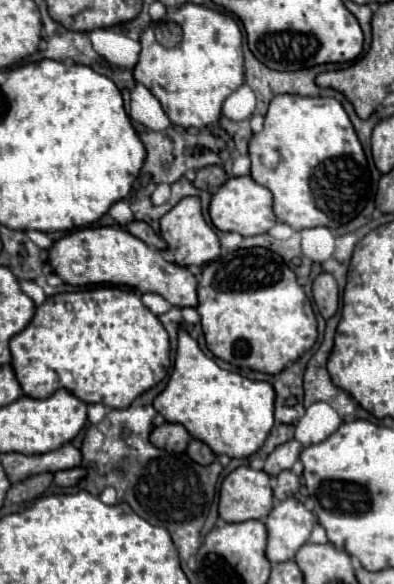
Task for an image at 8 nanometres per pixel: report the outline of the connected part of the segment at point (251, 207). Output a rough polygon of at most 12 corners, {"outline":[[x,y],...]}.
{"outline":[[229,177],[211,197],[219,231],[261,235],[277,223],[271,191]]}

